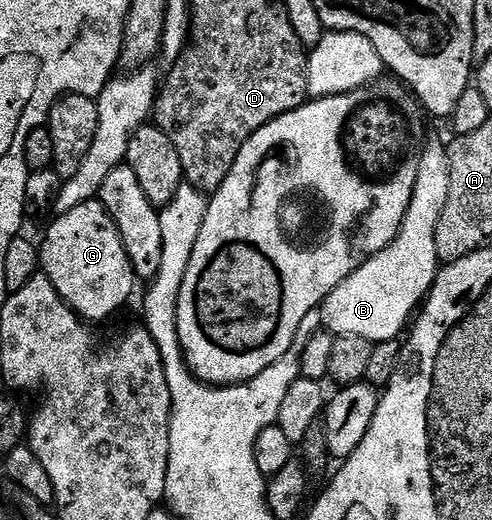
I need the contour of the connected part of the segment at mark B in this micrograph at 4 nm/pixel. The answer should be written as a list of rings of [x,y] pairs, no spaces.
[[[429,138],[420,153],[414,197],[398,237],[382,253],[370,257],[370,261],[350,273],[323,301],[322,323],[332,335],[366,337],[374,345],[401,338],[436,280],[436,230],[438,217],[446,209],[446,197],[450,197],[448,149],[445,140]]]

